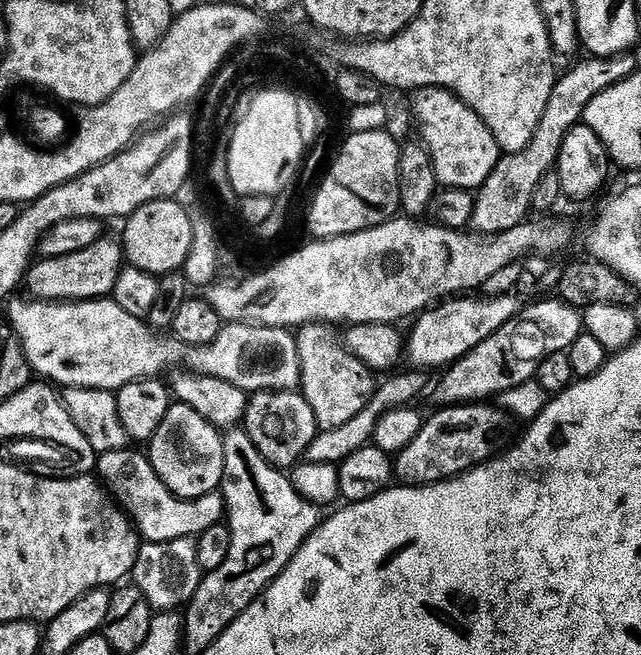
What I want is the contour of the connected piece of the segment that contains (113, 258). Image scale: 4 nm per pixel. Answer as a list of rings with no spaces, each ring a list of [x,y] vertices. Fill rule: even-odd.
[[[101,238],[94,246],[78,250],[70,256],[53,257],[33,263],[26,275],[26,288],[37,300],[49,302],[75,302],[78,300],[102,300],[116,291],[120,273],[126,268],[126,248],[118,239]]]

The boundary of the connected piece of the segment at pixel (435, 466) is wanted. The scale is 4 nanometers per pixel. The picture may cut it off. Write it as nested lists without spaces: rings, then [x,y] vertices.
[[[460,402],[455,406],[441,407],[444,408],[441,412],[427,417],[418,438],[410,446],[395,453],[396,480],[401,485],[429,488],[431,484],[455,480],[480,464],[487,464],[497,453],[513,443],[517,435],[517,421],[511,412],[500,406],[490,408],[486,404],[472,403],[476,402]]]

